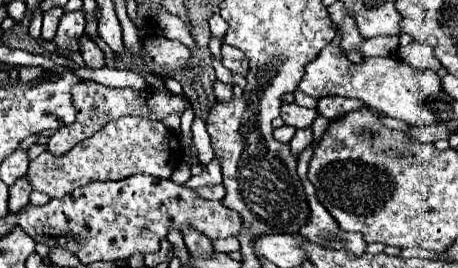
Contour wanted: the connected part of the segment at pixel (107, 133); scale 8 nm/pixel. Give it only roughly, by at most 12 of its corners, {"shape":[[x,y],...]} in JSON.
{"shape":[[124,116],[64,156],[40,154],[28,182],[62,198],[94,180],[170,178],[180,138]]}

